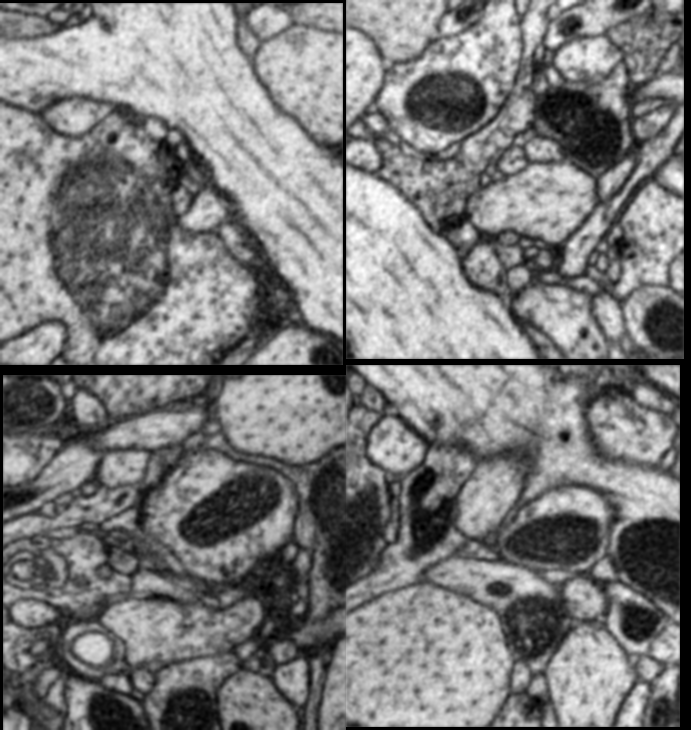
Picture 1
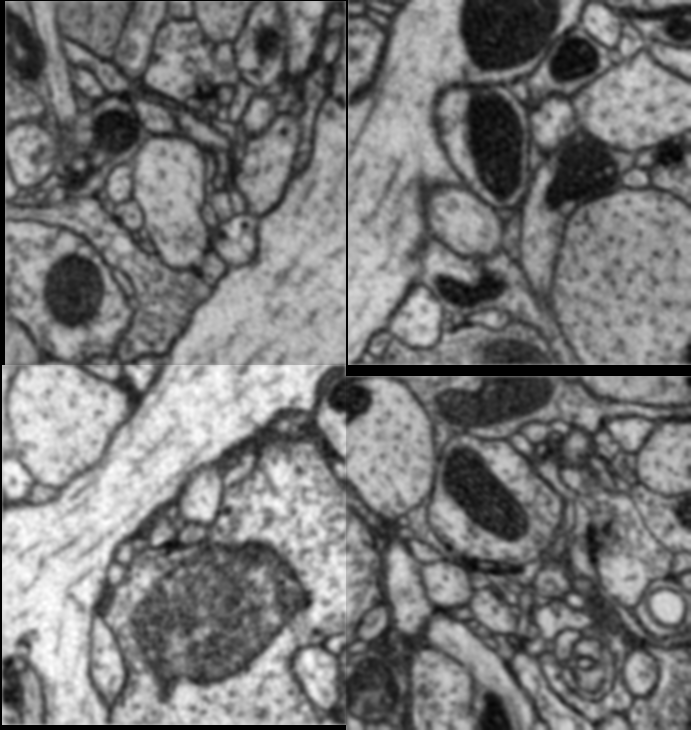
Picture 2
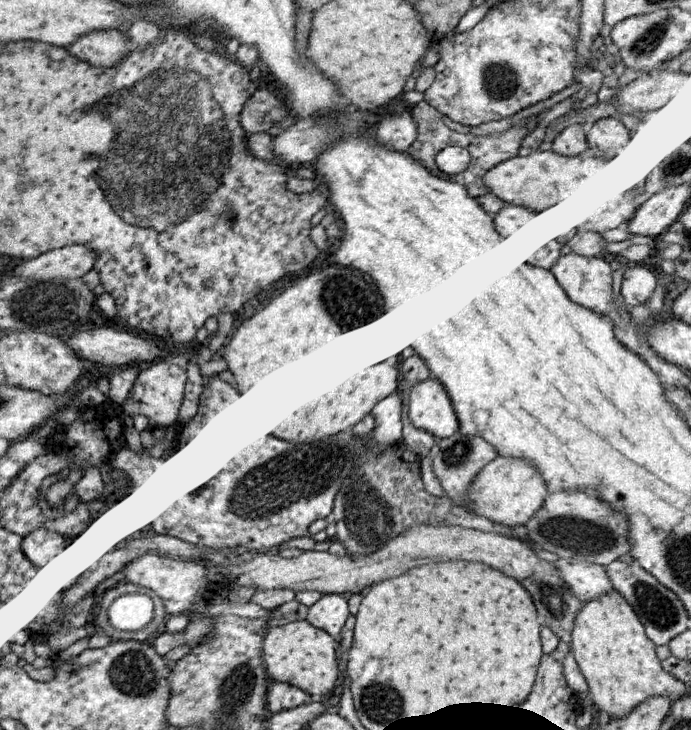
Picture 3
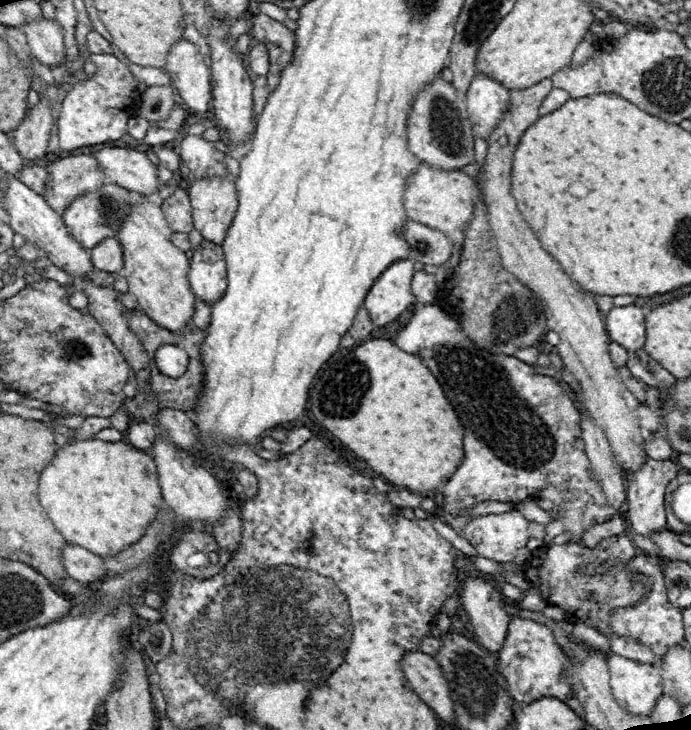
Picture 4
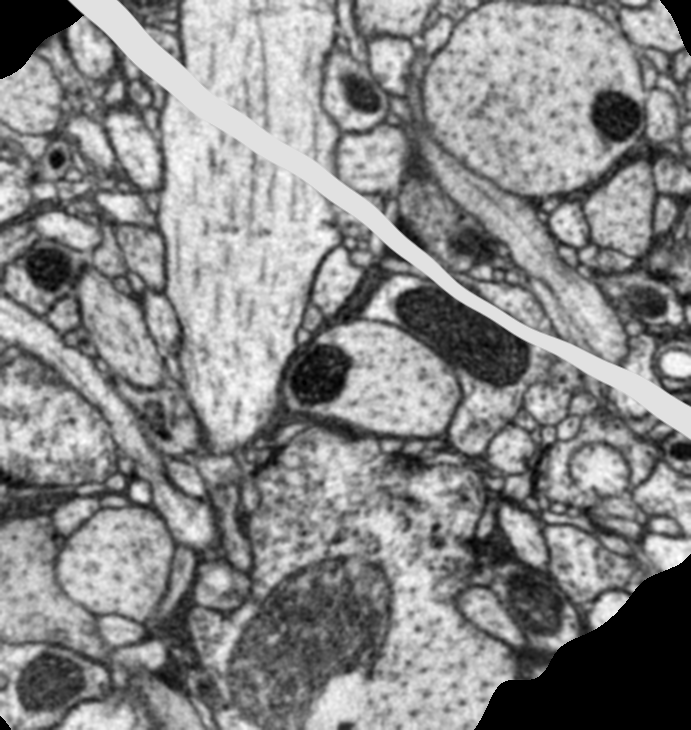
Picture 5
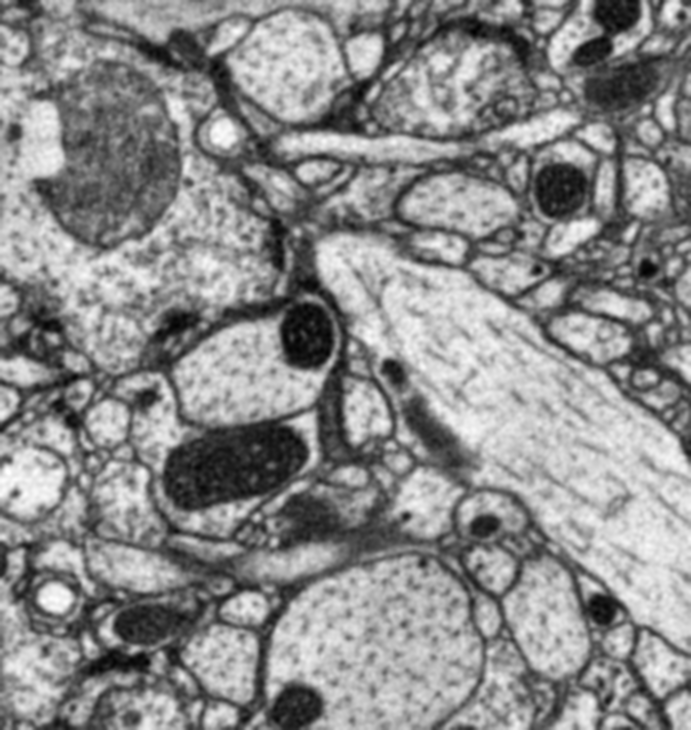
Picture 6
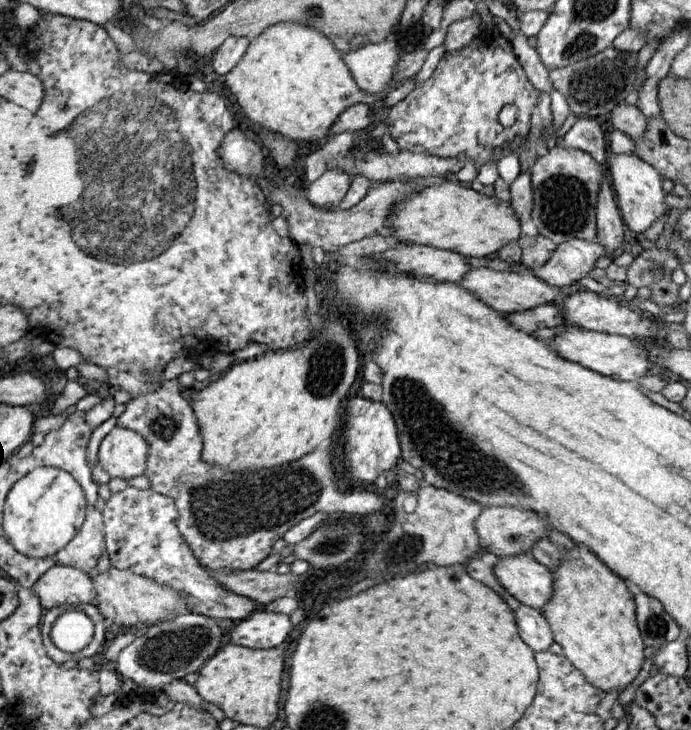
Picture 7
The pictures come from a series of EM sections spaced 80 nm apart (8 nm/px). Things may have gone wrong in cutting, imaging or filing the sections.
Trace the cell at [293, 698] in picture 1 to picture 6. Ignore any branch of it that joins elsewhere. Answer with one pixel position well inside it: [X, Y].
[248, 608]

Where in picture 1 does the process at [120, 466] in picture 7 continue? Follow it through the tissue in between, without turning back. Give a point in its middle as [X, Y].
[122, 469]

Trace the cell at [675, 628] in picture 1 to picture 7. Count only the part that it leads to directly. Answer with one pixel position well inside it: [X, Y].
[672, 658]

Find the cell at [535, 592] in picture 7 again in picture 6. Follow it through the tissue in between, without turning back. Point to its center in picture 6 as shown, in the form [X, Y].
[493, 568]

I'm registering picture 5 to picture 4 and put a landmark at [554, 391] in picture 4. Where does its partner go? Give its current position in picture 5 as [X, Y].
[522, 299]

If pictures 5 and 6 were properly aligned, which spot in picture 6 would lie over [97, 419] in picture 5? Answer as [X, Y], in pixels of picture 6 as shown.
[426, 131]

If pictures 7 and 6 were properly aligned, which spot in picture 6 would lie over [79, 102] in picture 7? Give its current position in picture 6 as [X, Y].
[63, 61]

